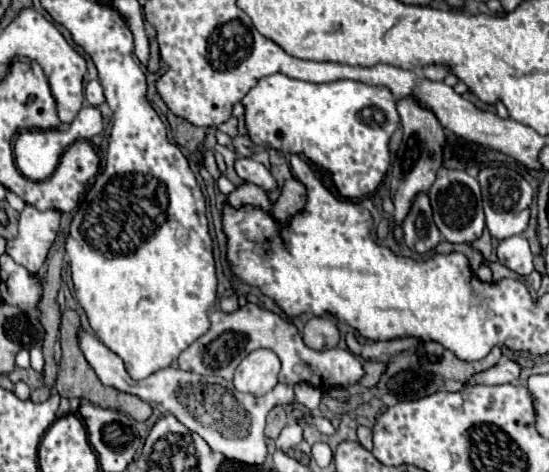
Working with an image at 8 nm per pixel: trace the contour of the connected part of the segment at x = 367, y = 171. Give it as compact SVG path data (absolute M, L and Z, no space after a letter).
M283 74L265 76L241 100L245 106L245 126L255 146L271 146L283 154L303 154L317 168L331 176L333 186L345 198L359 200L371 194L389 168L389 138L399 128L397 102L387 88L373 88L355 80L337 80L329 84L311 84Z

